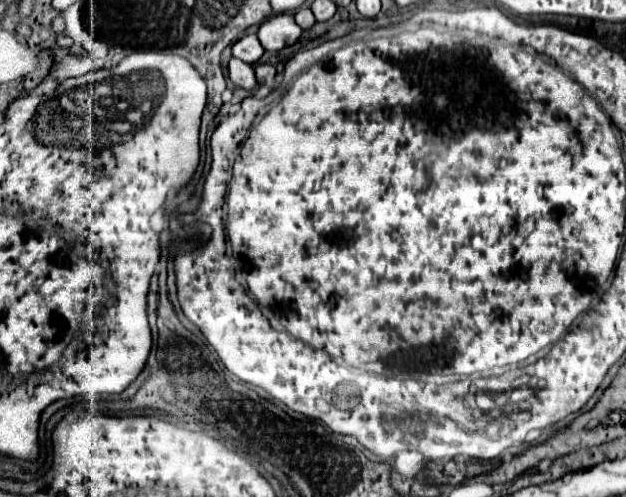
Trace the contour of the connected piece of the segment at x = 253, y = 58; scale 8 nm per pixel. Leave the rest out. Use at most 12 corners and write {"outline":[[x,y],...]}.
{"outline":[[246,34],[232,46],[232,56],[256,64],[264,48],[256,34]]}

